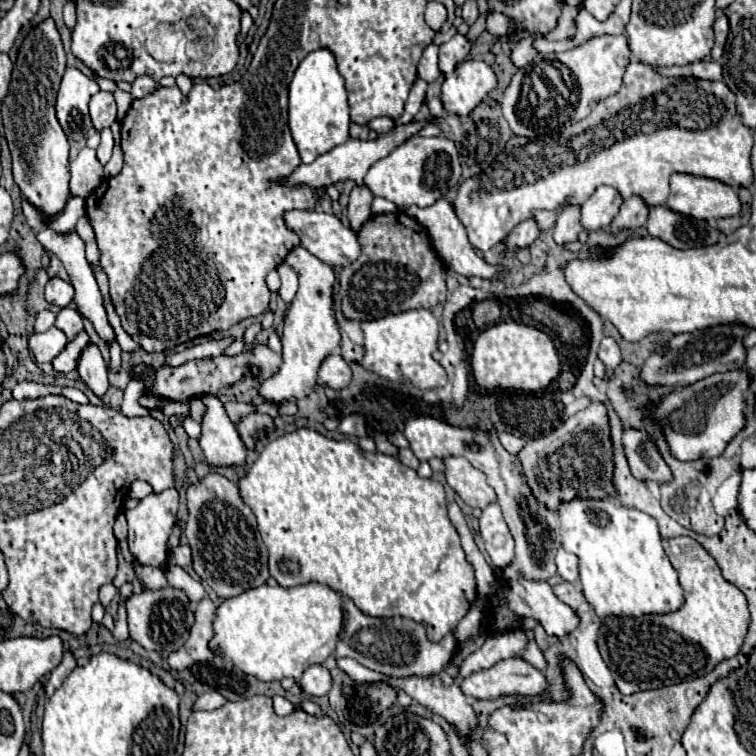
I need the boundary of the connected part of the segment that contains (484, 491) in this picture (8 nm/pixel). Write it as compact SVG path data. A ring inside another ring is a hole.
M447 457L445 477L457 495L471 507L485 509L489 503L497 501L497 495L489 487L485 473L475 469L465 457Z

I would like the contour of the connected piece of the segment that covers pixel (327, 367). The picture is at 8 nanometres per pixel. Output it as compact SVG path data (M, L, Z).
M339 353L329 355L321 363L319 383L323 383L323 385L331 387L333 391L337 391L337 389L345 389L345 385L349 385L349 381L351 381L351 369Z

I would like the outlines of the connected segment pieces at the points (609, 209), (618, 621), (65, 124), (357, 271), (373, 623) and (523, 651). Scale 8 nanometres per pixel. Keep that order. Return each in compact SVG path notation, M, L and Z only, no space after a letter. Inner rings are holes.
M601 185L583 205L581 205L581 225L587 231L607 229L613 217L619 213L623 199L617 189Z
M691 537L663 541L665 553L679 573L685 605L669 615L647 615L639 619L605 617L599 635L599 651L613 673L623 695L691 681L711 673L721 661L741 651L749 629L747 597L721 577L721 569L709 553Z
M69 67L61 79L61 87L55 101L57 119L71 141L83 141L89 133L91 119L89 119L89 99L99 91L99 85L83 75L79 69Z
M401 211L371 215L357 233L361 245L359 259L341 267L337 275L345 319L361 323L409 309L431 309L447 299L445 271L439 267L439 259L429 245L429 235L423 233L423 227Z
M351 599L341 601L343 607L343 629L337 639L335 647L335 659L351 657L359 661L361 665L393 675L393 677L409 677L409 675L433 675L439 673L453 657L457 645L453 635L445 635L439 643L431 643L425 635L425 627L421 623L415 623L405 617L391 617L391 619L377 619L363 615Z
M509 629L505 633L493 633L485 639L483 647L471 653L461 663L461 679L475 673L493 667L497 661L509 659L509 657L521 657L523 661L529 661L535 669L543 671L547 667L545 657L535 641L529 641L523 629Z

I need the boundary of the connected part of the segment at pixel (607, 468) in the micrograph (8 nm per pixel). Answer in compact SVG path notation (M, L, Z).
M595 401L585 411L571 415L553 433L527 443L517 453L517 459L521 463L521 473L527 477L529 485L533 485L533 493L537 493L537 501L541 501L551 511L557 511L557 505L561 505L561 501L571 501L573 497L615 497L611 425L607 407L601 401Z

